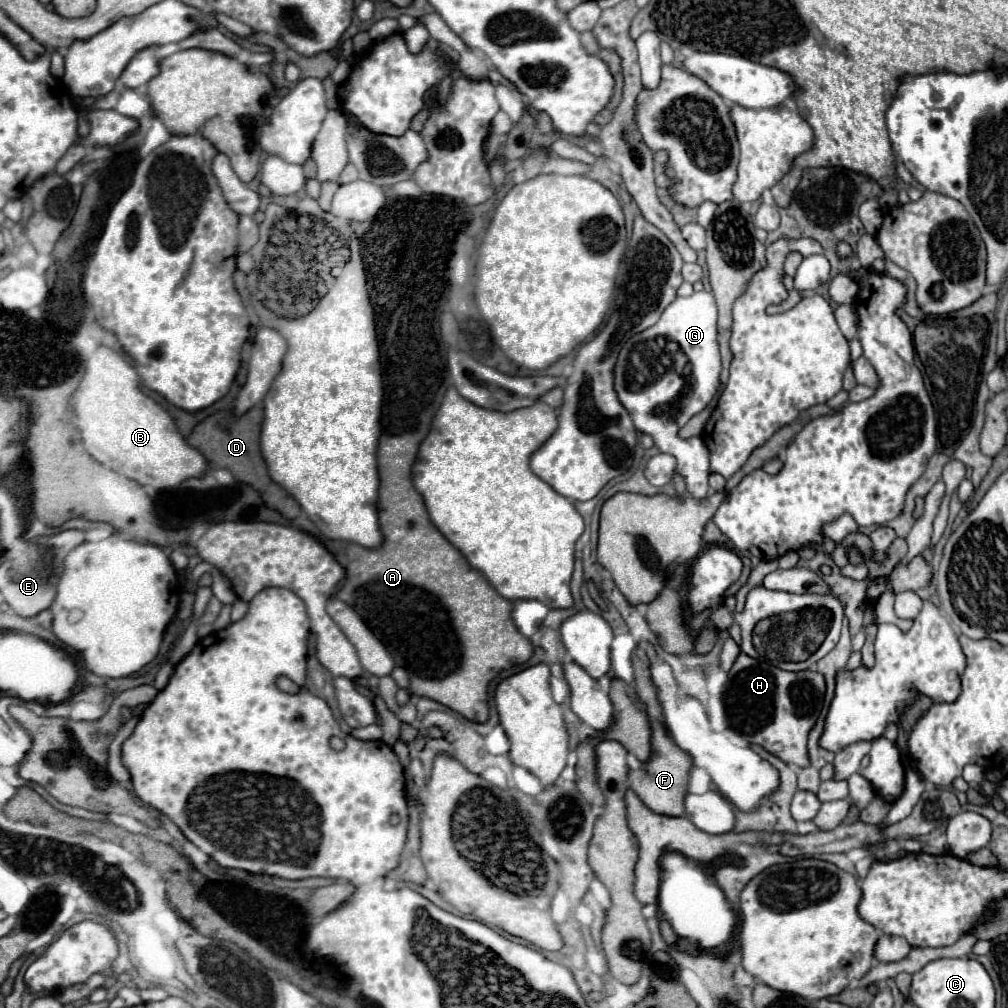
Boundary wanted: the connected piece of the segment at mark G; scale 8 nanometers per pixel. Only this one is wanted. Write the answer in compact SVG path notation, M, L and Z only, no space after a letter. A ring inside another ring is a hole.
M693 292L687 298L675 298L665 312L661 314L659 322L633 338L621 348L617 366L615 366L615 390L619 394L621 404L629 410L635 428L641 434L649 434L655 440L659 452L667 452L677 458L677 474L685 478L687 494L695 498L709 496L709 450L701 438L679 438L677 432L697 414L703 412L719 390L719 372L721 372L721 358L719 358L719 344L717 344L717 306L715 298L709 292Z

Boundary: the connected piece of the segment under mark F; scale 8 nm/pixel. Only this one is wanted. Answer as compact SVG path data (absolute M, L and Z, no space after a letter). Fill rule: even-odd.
M635 648L633 662L635 662L635 690L641 702L647 706L647 716L651 724L651 758L641 764L641 774L637 774L637 770L629 770L629 786L653 812L667 816L683 816L683 798L687 794L687 776L691 768L691 758L671 742L665 730L665 720L661 714L659 700L655 696L655 688L649 676L649 662L643 648Z

